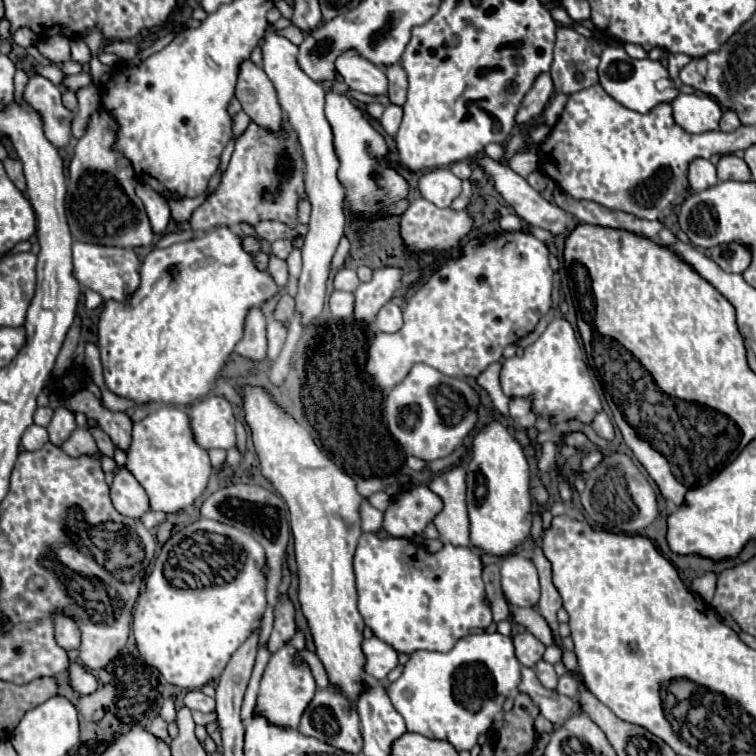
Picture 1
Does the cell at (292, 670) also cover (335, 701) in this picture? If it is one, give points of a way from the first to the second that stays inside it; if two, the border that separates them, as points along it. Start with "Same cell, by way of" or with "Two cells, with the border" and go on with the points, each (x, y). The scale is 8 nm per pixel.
Two cells, with the border (298, 729), (301, 716), (315, 697), (315, 692), (318, 689)

